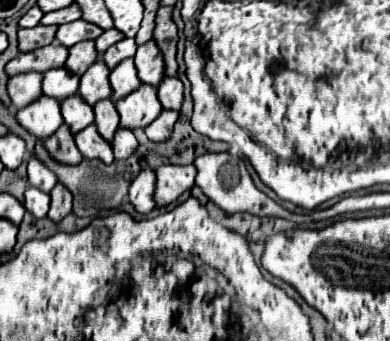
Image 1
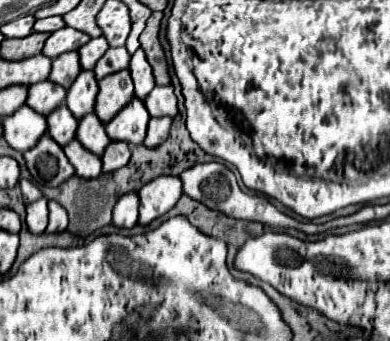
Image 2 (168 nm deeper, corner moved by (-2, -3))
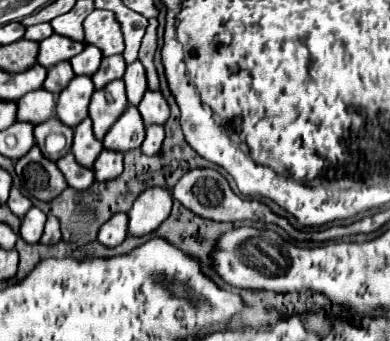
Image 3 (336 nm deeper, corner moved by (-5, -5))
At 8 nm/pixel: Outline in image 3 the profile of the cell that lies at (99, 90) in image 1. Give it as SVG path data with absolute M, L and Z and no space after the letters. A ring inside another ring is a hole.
M88 75L74 77L56 101L58 119L68 127L76 127L80 121L84 121L88 117L88 105L92 93L94 93L94 83Z

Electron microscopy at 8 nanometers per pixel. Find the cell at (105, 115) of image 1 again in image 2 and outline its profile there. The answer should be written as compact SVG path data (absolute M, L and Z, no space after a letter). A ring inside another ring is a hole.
M89 113L79 121L75 139L81 141L81 145L85 145L85 149L89 149L91 153L97 153L97 155L101 155L105 151L105 147L111 143L111 139L105 133L105 125L95 117L95 113Z

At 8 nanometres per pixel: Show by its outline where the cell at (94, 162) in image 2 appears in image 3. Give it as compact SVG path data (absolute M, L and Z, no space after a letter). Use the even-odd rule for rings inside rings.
M72 153L60 157L60 159L56 161L56 165L58 165L60 171L64 173L68 185L74 187L74 189L78 189L78 191L88 189L88 187L94 183L94 171L82 167L82 165L74 159Z

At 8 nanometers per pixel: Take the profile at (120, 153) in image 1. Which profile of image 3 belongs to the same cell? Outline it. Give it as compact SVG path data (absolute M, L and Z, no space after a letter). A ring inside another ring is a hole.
M104 149L100 153L100 157L94 163L94 173L96 173L96 181L110 181L116 179L122 171L124 171L124 155L120 151L110 151Z

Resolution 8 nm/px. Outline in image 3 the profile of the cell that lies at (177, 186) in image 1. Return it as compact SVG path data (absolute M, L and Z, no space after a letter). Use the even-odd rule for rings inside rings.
M150 187L148 191L142 191L128 213L128 231L138 237L156 231L160 223L168 219L172 203L174 197L168 187Z

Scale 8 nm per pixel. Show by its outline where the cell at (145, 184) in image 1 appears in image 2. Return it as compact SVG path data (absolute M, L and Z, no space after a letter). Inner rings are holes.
M127 193L117 201L117 205L113 209L111 223L121 229L131 229L137 225L137 215L139 215L137 193Z

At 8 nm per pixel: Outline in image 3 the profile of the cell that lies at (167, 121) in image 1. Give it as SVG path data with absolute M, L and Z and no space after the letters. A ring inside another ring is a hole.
M148 125L146 127L146 139L144 139L140 149L146 155L156 155L162 147L162 141L164 141L164 127L162 125Z

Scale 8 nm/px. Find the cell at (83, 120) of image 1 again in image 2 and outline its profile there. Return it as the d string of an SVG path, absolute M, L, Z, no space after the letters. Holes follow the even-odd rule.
M61 105L47 115L47 135L53 137L61 147L65 147L73 139L77 123L79 121L69 113L69 109Z

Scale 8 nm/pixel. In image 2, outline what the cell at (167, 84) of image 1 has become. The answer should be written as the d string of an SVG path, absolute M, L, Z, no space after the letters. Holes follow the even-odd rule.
M153 87L153 91L145 97L145 107L151 117L175 117L177 115L177 99L173 87Z

